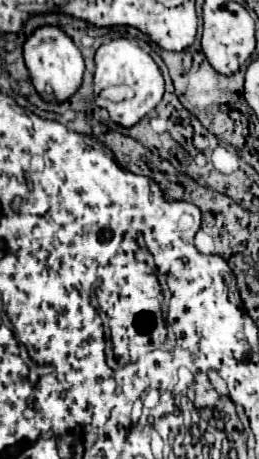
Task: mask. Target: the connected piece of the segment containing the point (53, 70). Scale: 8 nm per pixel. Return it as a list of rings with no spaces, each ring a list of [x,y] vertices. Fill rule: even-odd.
[[[49,25],[39,27],[27,39],[23,55],[25,55],[25,65],[31,73],[31,83],[43,101],[63,103],[71,95],[75,95],[77,89],[81,87],[83,69],[85,69],[81,51],[75,47],[73,39],[67,37],[59,27],[49,27]]]

